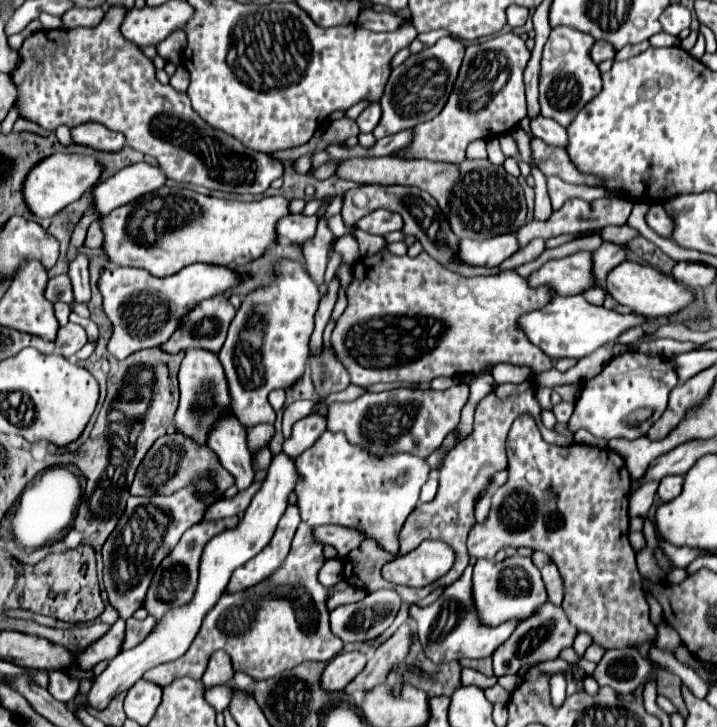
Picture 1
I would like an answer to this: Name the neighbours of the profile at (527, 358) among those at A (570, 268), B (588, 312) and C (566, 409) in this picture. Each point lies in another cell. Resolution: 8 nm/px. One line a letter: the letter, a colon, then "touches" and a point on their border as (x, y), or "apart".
A: touches (538, 287)
B: touches (524, 334)
C: apart

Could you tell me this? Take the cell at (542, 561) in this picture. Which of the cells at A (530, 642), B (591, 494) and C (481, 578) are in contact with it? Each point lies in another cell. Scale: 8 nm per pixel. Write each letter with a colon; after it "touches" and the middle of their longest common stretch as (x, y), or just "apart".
A: touches (553, 603)
B: touches (557, 569)
C: touches (540, 576)

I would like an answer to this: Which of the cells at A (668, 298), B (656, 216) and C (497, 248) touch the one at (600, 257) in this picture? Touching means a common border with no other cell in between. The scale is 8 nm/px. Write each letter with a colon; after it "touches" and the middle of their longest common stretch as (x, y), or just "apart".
A: touches (611, 269)
B: apart
C: apart

